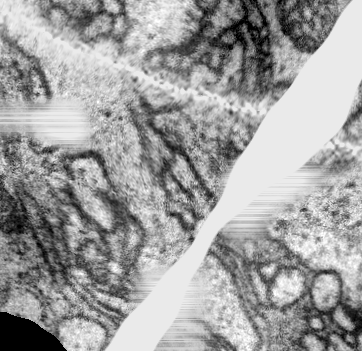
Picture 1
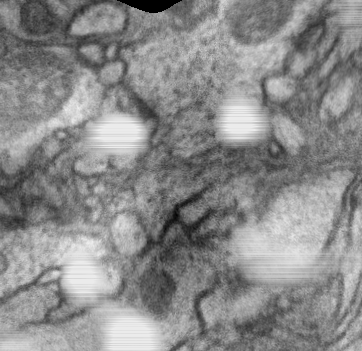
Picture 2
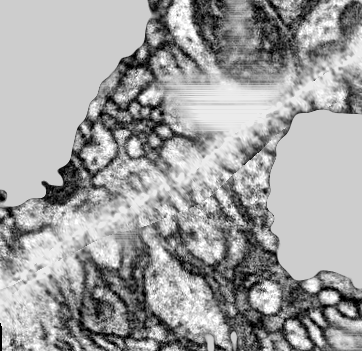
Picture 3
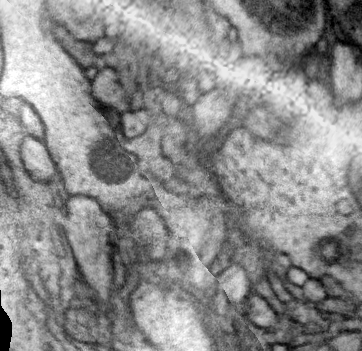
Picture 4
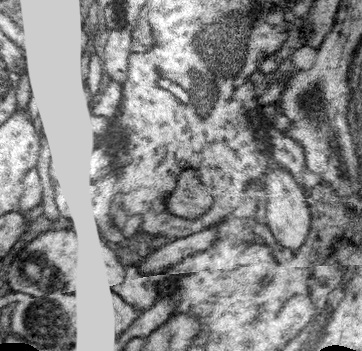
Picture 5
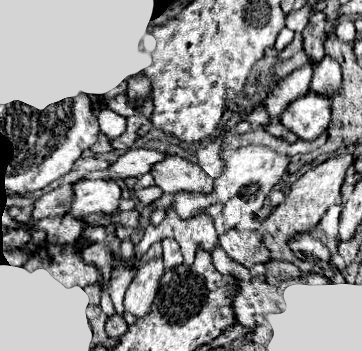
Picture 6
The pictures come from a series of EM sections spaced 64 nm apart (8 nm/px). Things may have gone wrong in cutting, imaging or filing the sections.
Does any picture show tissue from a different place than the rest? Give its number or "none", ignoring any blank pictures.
5

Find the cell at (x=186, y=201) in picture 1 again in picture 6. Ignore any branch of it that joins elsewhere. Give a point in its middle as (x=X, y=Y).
(x=246, y=249)

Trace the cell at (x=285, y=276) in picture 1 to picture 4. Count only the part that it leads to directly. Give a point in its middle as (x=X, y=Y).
(x=231, y=284)

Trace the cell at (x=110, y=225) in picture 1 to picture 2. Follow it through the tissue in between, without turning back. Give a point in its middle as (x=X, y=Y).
(x=238, y=304)

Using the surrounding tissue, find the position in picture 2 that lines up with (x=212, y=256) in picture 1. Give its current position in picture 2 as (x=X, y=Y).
(x=266, y=201)

